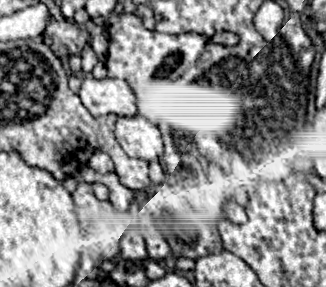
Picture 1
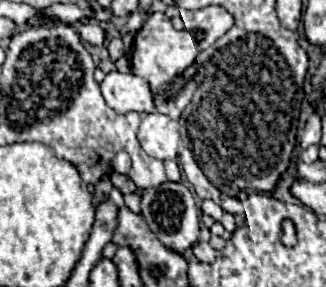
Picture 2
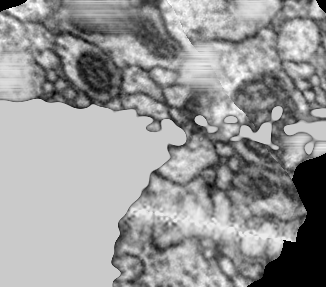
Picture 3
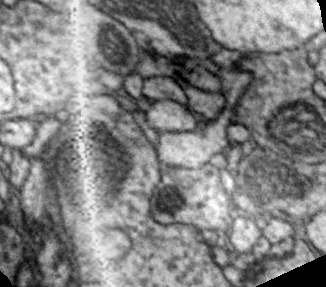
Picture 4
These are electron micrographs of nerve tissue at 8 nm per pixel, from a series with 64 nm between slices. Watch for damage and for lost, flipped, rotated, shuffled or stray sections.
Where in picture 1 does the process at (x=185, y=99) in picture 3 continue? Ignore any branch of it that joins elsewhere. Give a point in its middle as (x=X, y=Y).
(x=101, y=162)

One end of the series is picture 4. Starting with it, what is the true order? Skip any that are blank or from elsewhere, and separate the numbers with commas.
4, 3, 1, 2

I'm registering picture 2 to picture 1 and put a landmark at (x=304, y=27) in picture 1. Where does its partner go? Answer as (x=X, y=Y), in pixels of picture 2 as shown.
(x=295, y=44)

